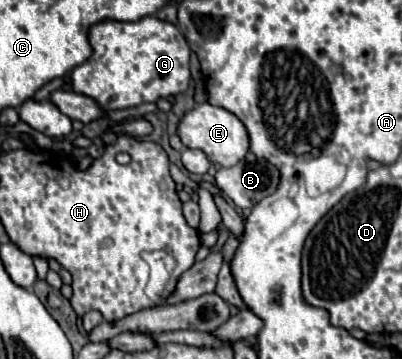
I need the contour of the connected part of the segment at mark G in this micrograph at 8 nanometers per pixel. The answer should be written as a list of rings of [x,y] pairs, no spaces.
[[[145,16],[137,22],[101,22],[89,28],[93,54],[71,70],[71,86],[77,94],[93,98],[101,110],[125,110],[145,102],[157,102],[189,86],[189,46],[183,34],[165,20]]]

